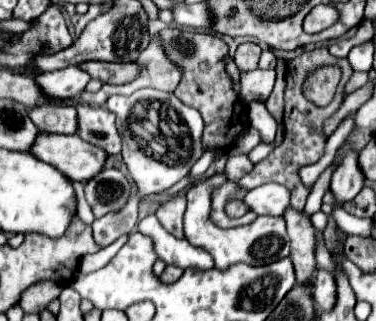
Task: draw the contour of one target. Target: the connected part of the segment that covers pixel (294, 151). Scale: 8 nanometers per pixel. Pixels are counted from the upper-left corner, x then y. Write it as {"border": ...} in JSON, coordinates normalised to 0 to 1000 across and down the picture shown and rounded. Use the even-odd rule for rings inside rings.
{"border":[[[867,143],[856,150],[835,150],[835,156],[819,156],[819,162],[803,162],[798,174],[777,181],[761,193],[766,218],[761,218],[761,287],[755,287],[755,436],[745,455],[734,455],[697,505],[681,511],[681,523],[670,523],[654,548],[644,548],[644,561],[633,561],[633,579],[649,586],[649,592],[670,592],[691,573],[713,573],[713,567],[734,567],[734,573],[750,573],[771,592],[777,617],[771,617],[771,636],[777,648],[793,648],[803,654],[809,636],[814,636],[814,617],[824,604],[824,592],[798,567],[793,555],[793,523],[798,517],[819,517],[819,511],[835,511],[851,498],[851,486],[862,480],[862,449],[867,449],[867,430],[856,424],[856,386],[867,368],[878,368],[910,324],[910,280],[915,280],[915,262],[926,255],[926,243],[936,237],[936,206],[920,181],[888,181]],[[862,199],[899,199],[910,212],[910,249],[904,249],[904,274],[894,280],[894,299],[888,312],[862,330],[862,336],[846,336],[835,330],[830,318],[819,318],[809,299],[803,299],[803,262],[814,249],[814,231],[846,206],[862,206]]]}

